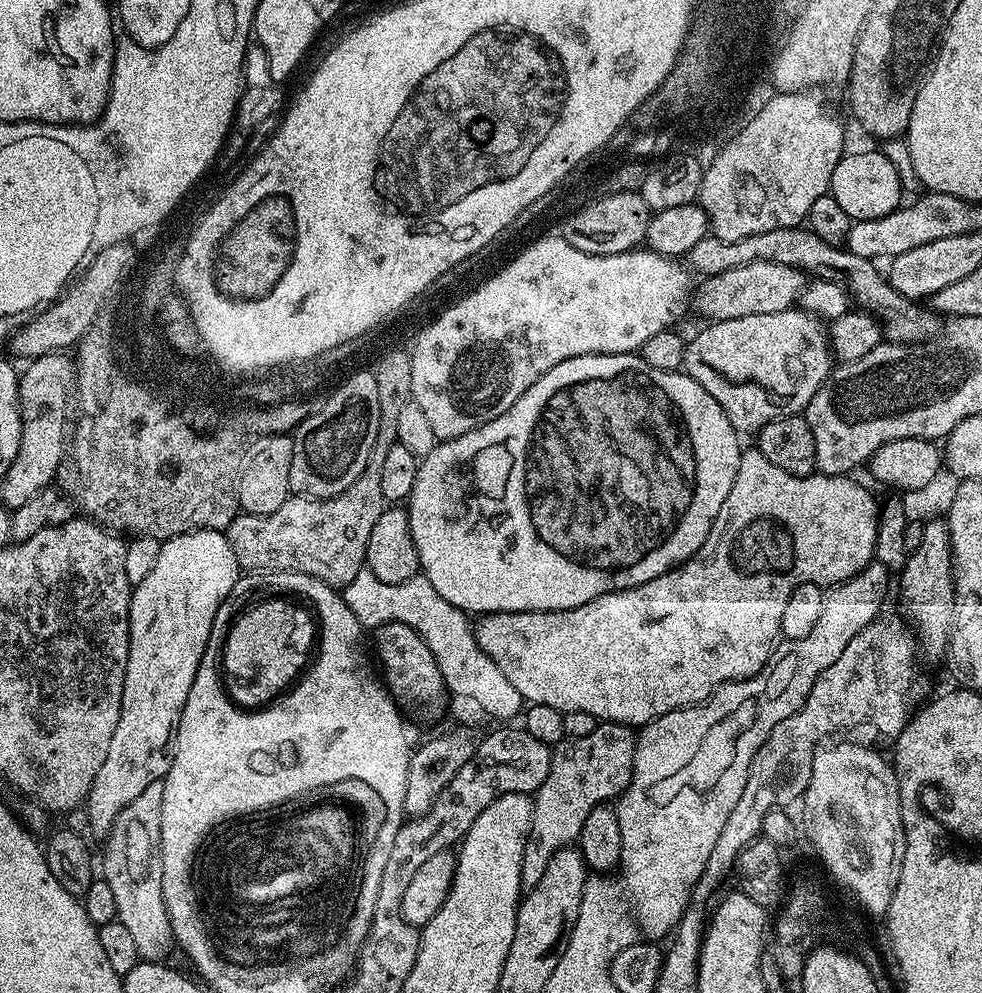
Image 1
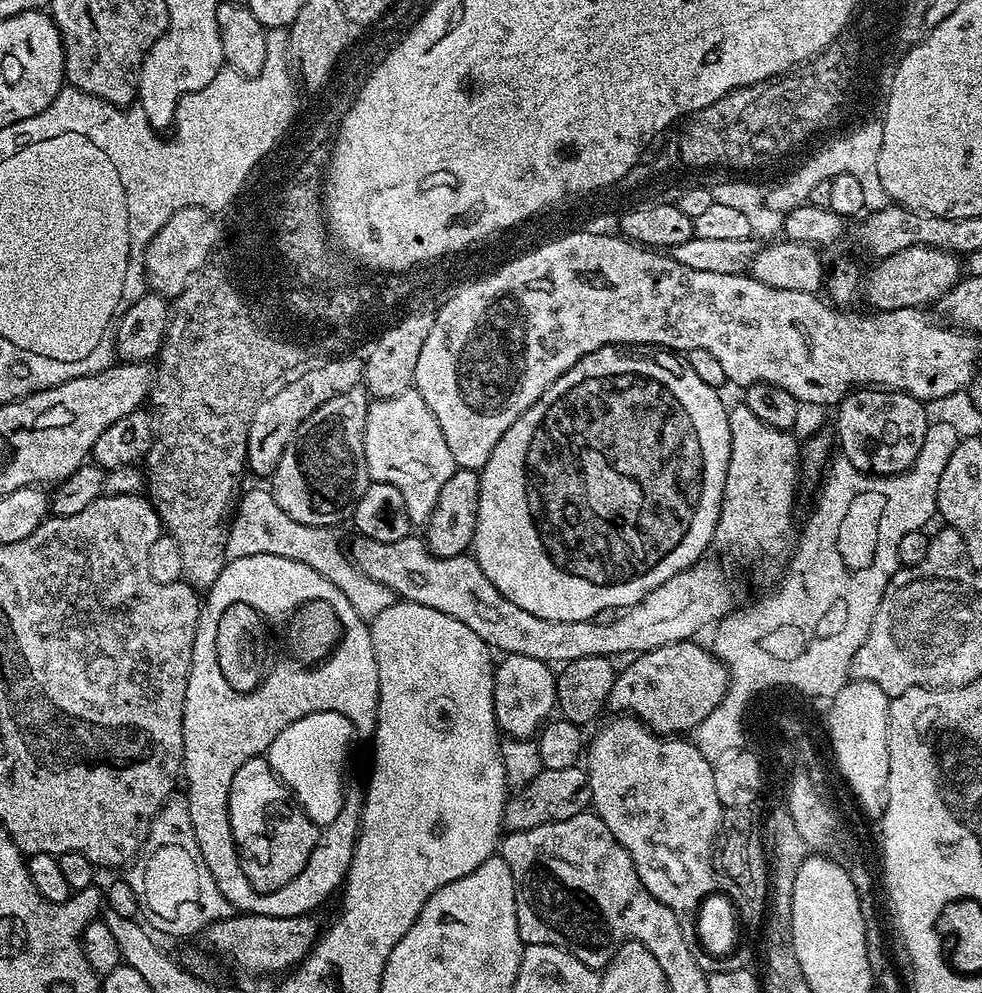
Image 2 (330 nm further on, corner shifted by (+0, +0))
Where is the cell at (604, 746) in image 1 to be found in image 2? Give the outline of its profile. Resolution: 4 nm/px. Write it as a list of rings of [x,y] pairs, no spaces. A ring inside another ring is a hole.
[[[695,639],[679,640],[662,646],[658,650],[641,652],[633,664],[621,667],[616,674],[616,681],[610,690],[607,707],[616,714],[627,714],[641,720],[644,725],[665,738],[673,734],[688,734],[695,730],[705,718],[722,702],[728,689],[728,668],[707,647],[704,648]]]

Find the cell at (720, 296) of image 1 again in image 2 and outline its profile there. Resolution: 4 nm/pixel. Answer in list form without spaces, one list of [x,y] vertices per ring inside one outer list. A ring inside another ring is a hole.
[[[912,246],[877,259],[875,263],[872,273],[869,276],[867,273],[863,281],[862,296],[873,304],[876,312],[935,305],[962,279],[961,257],[937,248]]]

